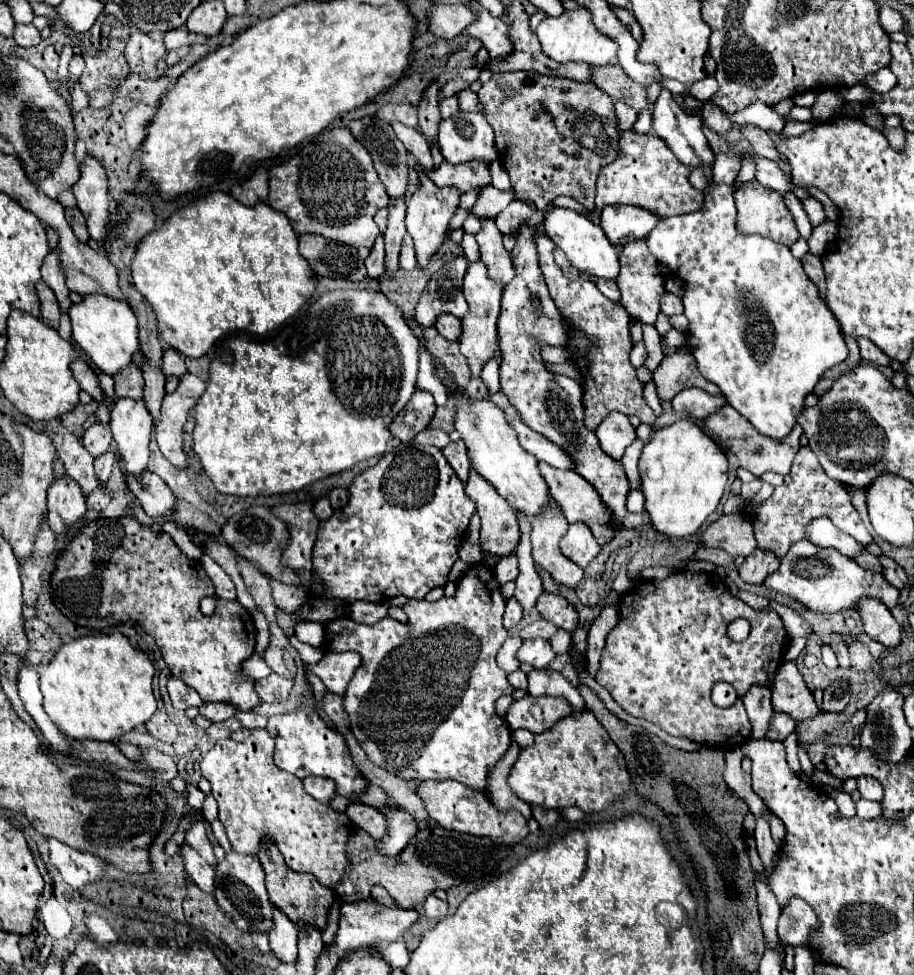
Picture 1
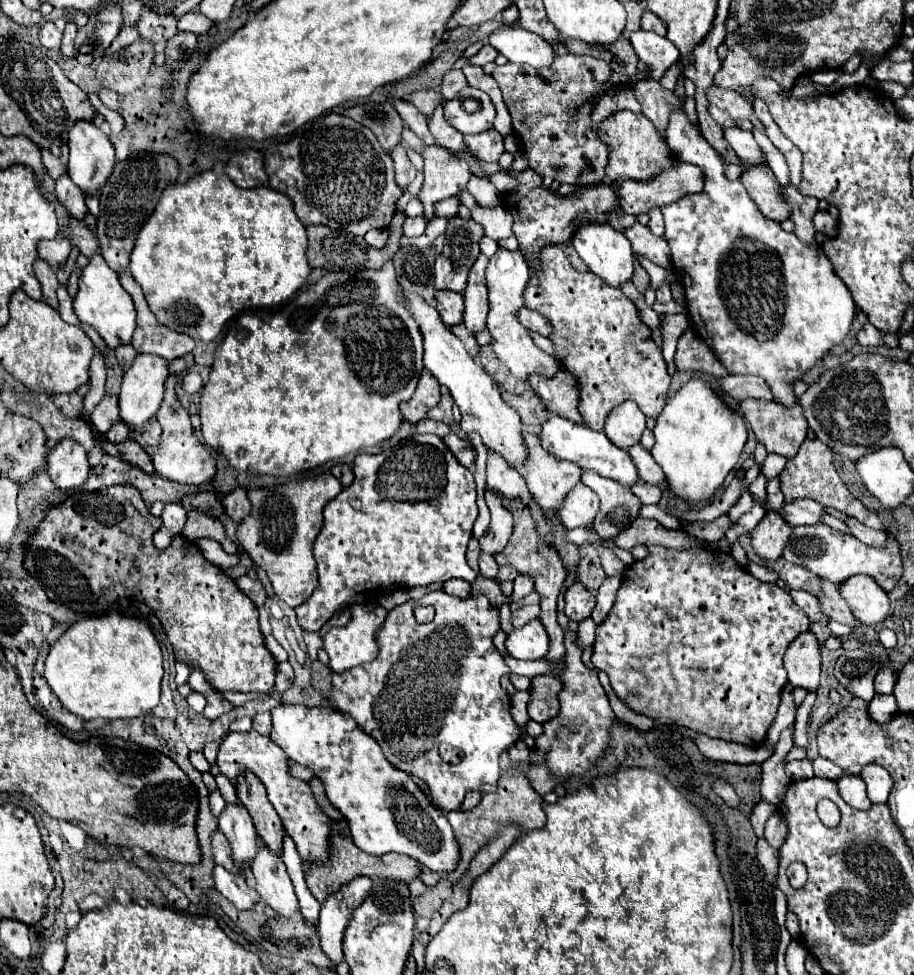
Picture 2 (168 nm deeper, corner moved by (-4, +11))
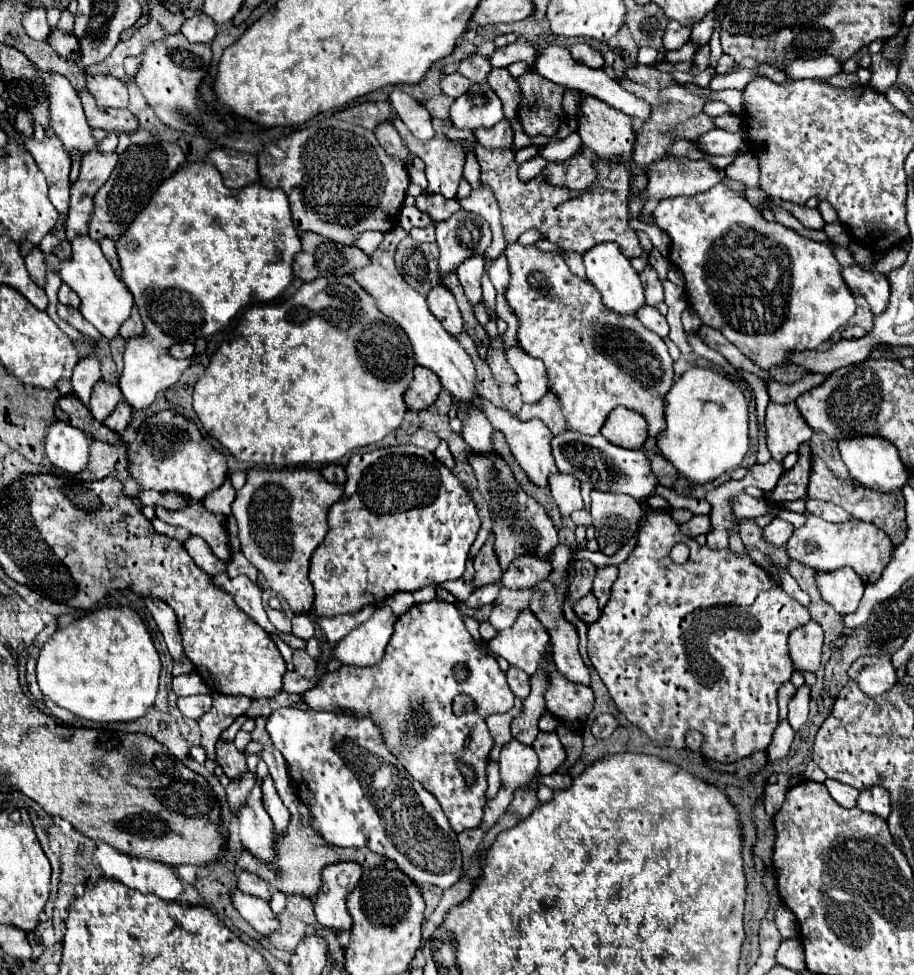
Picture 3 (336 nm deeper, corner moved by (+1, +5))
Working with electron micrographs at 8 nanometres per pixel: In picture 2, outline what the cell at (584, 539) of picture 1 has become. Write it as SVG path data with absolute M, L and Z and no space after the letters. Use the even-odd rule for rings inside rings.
M578 483L574 491L564 501L564 507L560 509L560 521L566 529L578 529L588 527L598 513L598 495L590 491L586 485Z

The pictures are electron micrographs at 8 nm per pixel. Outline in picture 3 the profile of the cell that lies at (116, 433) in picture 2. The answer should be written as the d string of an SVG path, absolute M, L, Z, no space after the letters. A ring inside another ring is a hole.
M119 401L119 405L115 407L115 411L113 411L103 423L105 423L109 429L113 429L115 433L121 433L121 431L129 425L131 413L133 413L133 409L129 409L129 405L125 405L125 401Z

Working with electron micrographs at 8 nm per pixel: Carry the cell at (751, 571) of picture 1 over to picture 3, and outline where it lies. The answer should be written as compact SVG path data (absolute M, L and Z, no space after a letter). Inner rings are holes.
M775 517L767 527L763 527L763 535L765 535L765 539L767 539L769 543L773 543L773 545L777 545L777 547L783 547L783 545L789 541L793 529L795 529L795 527L793 527L791 523Z

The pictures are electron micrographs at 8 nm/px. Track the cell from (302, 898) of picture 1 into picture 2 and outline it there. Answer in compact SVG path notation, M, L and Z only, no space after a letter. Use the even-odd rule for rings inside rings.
M252 775L238 777L238 799L240 803L250 811L250 817L254 821L254 827L260 835L260 839L274 851L274 855L282 855L282 839L284 839L284 827L278 819L278 813L274 811L272 803L266 797L264 785Z

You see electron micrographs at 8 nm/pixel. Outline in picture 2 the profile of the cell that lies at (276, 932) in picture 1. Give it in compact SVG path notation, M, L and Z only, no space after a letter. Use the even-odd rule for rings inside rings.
M258 839L258 855L252 861L252 873L256 877L256 891L260 899L274 909L278 917L292 917L298 911L298 897L294 893L292 881L286 873L284 861L270 853L266 845Z

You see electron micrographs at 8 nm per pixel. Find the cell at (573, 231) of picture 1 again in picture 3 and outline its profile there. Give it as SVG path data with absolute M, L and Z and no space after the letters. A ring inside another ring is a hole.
M613 243L595 245L593 249L589 249L583 255L583 261L585 261L585 269L587 269L587 279L599 289L601 299L609 309L613 309L615 313L635 315L645 305L645 293L643 293L641 279L635 273L635 269L631 267L629 259L619 251L617 245L613 245Z

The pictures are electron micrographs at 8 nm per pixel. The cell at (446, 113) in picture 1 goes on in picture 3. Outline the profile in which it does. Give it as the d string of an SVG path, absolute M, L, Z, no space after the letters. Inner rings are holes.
M459 73L445 75L441 79L441 89L449 97L461 97L461 93L465 93L469 89L469 85L471 85L471 81L467 77L461 77Z

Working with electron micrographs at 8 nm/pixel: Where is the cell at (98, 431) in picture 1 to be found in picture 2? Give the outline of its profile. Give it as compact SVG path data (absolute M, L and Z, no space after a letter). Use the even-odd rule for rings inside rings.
M104 395L102 401L96 405L94 413L90 415L90 421L92 421L92 427L100 435L106 435L106 431L110 431L110 427L120 421L120 417L118 417L118 397L116 395Z

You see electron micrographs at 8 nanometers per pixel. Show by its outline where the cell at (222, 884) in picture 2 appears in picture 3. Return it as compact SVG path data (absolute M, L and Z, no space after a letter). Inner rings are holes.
M233 891L231 899L233 899L235 909L241 913L241 917L247 919L259 933L271 935L271 933L279 931L279 919L271 911L267 901L253 897L253 895L247 895L243 891Z

